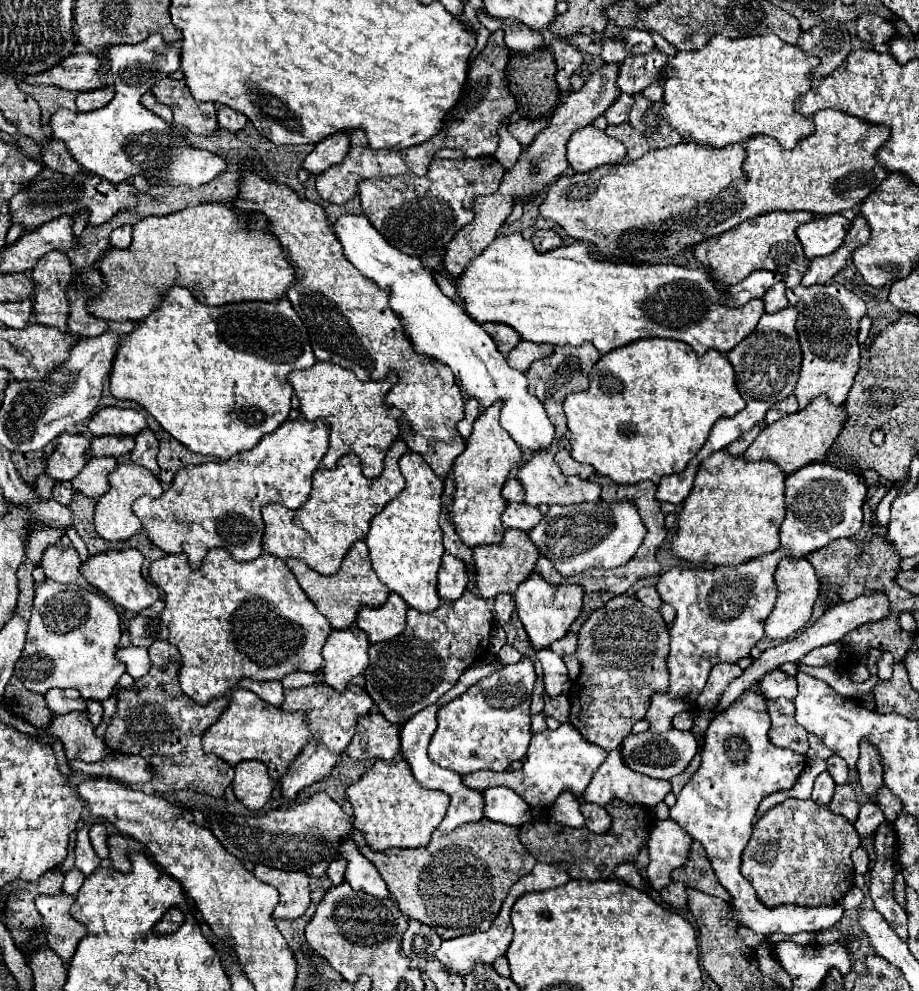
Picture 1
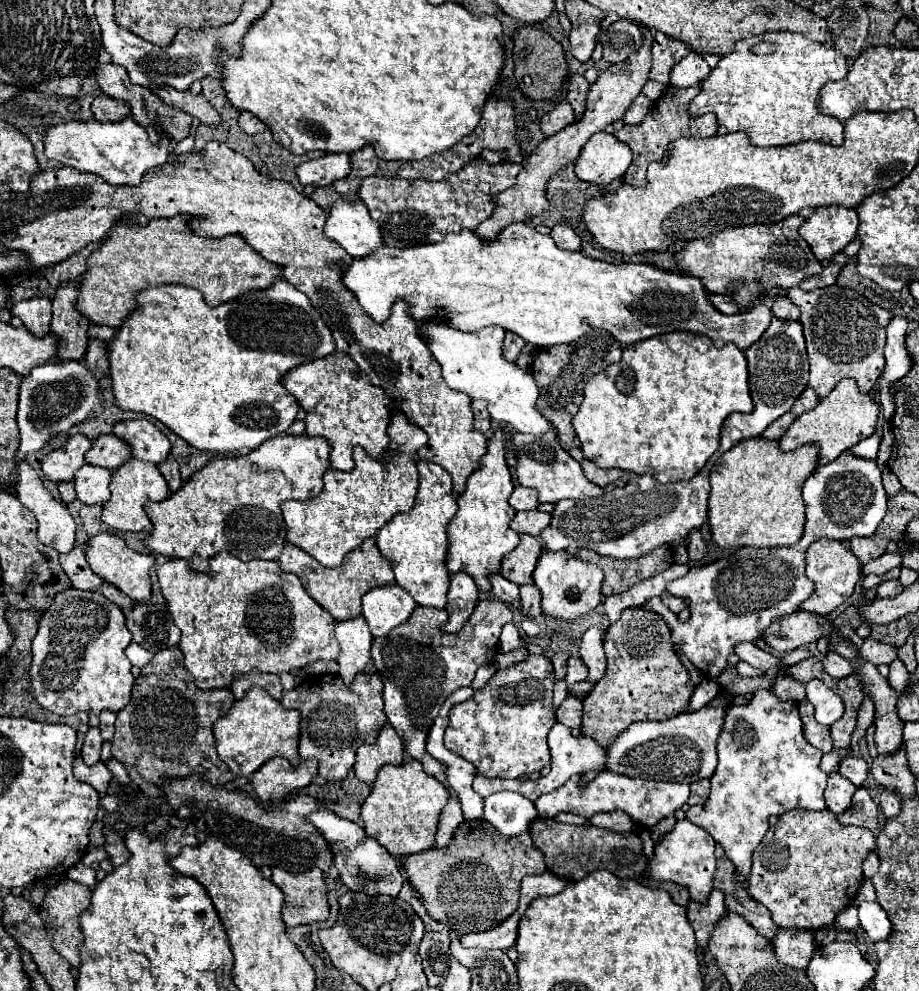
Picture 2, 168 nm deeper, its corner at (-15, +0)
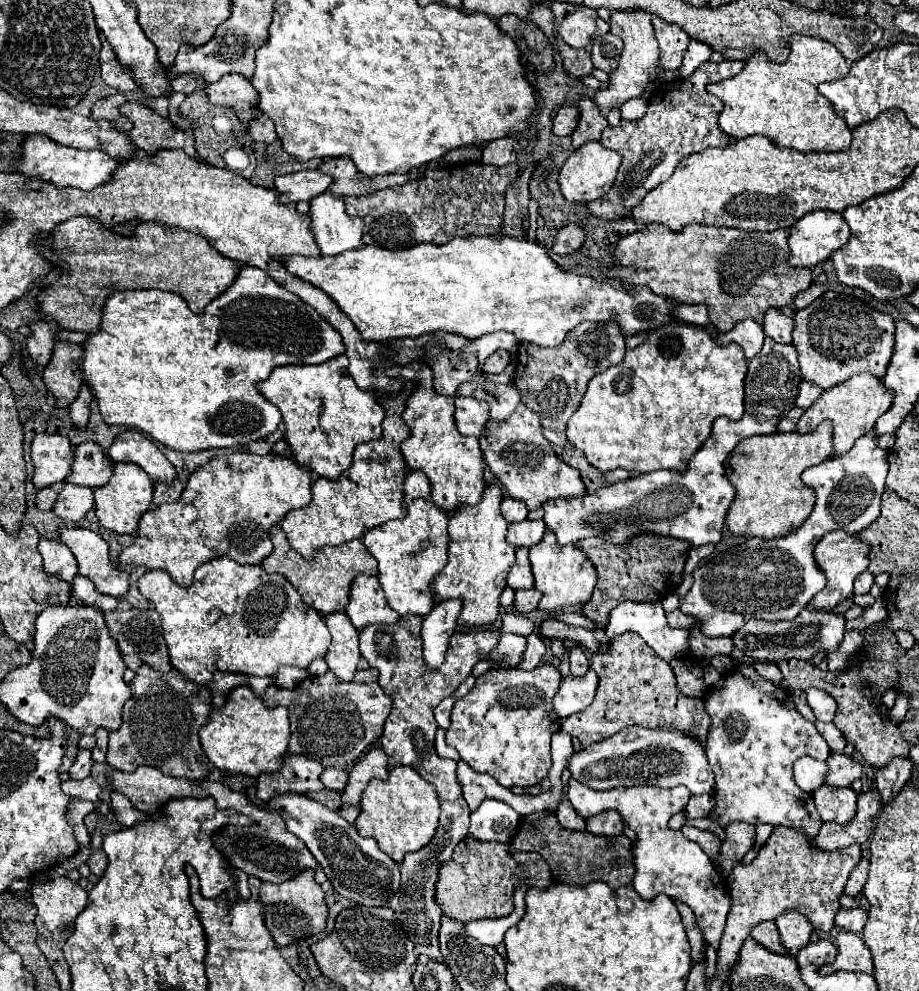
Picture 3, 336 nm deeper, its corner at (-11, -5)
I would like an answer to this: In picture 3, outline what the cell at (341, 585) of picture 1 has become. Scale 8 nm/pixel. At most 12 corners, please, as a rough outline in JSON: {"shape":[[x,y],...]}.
{"shape":[[279,525],[261,563],[323,615],[347,607],[353,577],[377,575],[361,539],[323,547],[311,561]]}

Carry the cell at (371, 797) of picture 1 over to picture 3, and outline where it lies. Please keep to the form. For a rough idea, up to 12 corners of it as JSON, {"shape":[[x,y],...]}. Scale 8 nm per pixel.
{"shape":[[411,767],[371,779],[355,827],[395,863],[439,821],[435,787]]}

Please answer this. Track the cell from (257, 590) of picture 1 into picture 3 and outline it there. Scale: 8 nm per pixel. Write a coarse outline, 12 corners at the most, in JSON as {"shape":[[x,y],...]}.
{"shape":[[227,557],[179,587],[147,571],[171,665],[307,669],[325,619],[283,575]]}

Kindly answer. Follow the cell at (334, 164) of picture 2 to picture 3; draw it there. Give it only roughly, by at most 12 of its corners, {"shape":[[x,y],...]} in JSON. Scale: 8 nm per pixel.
{"shape":[[319,169],[275,177],[283,203],[311,201],[333,179]]}

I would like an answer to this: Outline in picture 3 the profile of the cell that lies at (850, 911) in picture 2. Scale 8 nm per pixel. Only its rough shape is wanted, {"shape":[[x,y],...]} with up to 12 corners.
{"shape":[[851,931],[837,933],[835,969],[873,973],[863,939]]}

